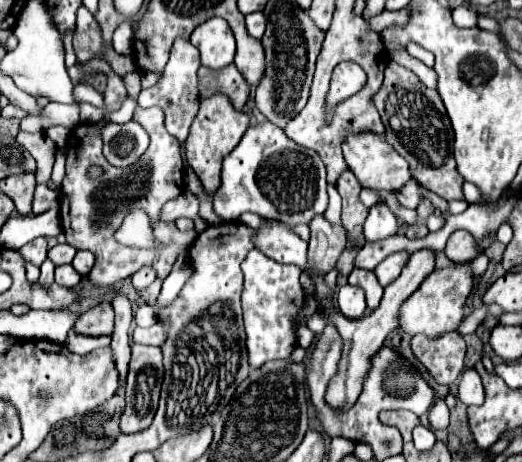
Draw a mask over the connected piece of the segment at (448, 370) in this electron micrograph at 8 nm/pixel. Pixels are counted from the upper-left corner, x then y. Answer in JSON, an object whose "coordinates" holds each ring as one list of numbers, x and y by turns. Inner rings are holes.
{"coordinates":[[457,332,443,334,435,340,415,336,411,340,411,352,427,368,437,384,451,386,463,372,465,340]]}

